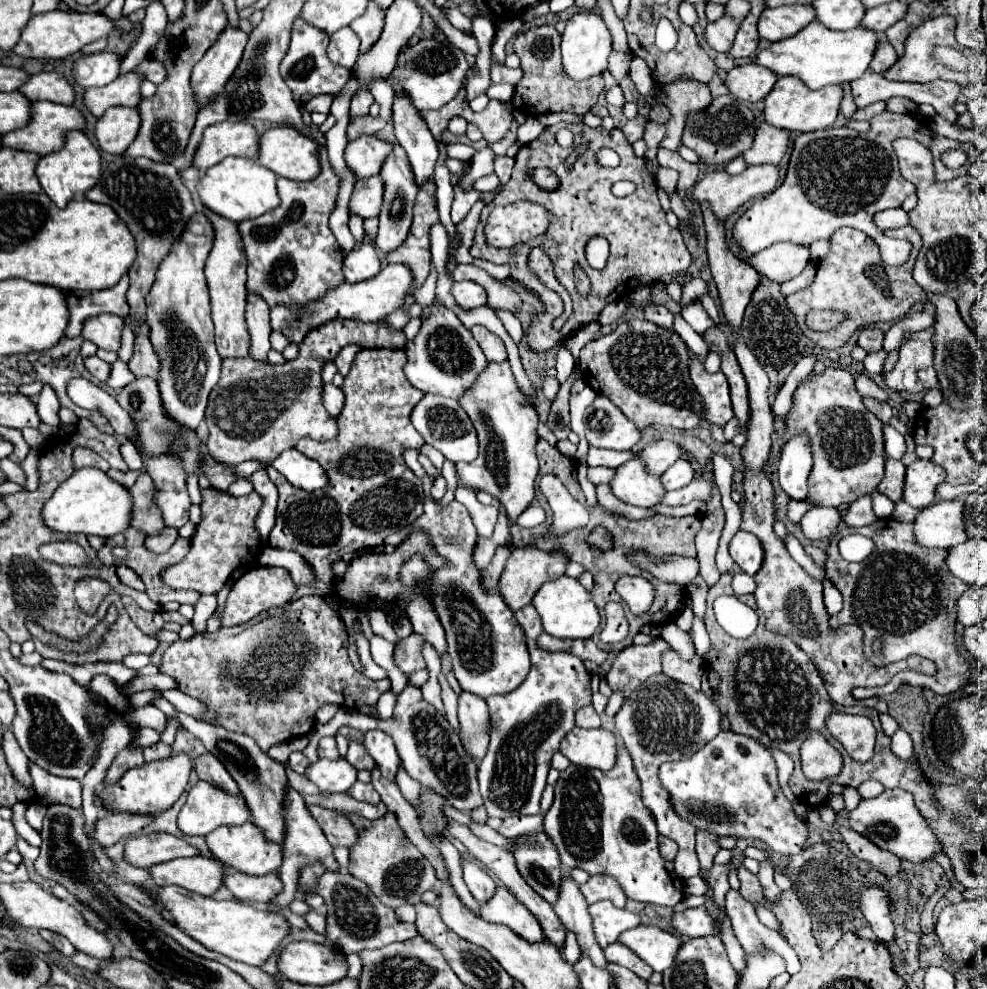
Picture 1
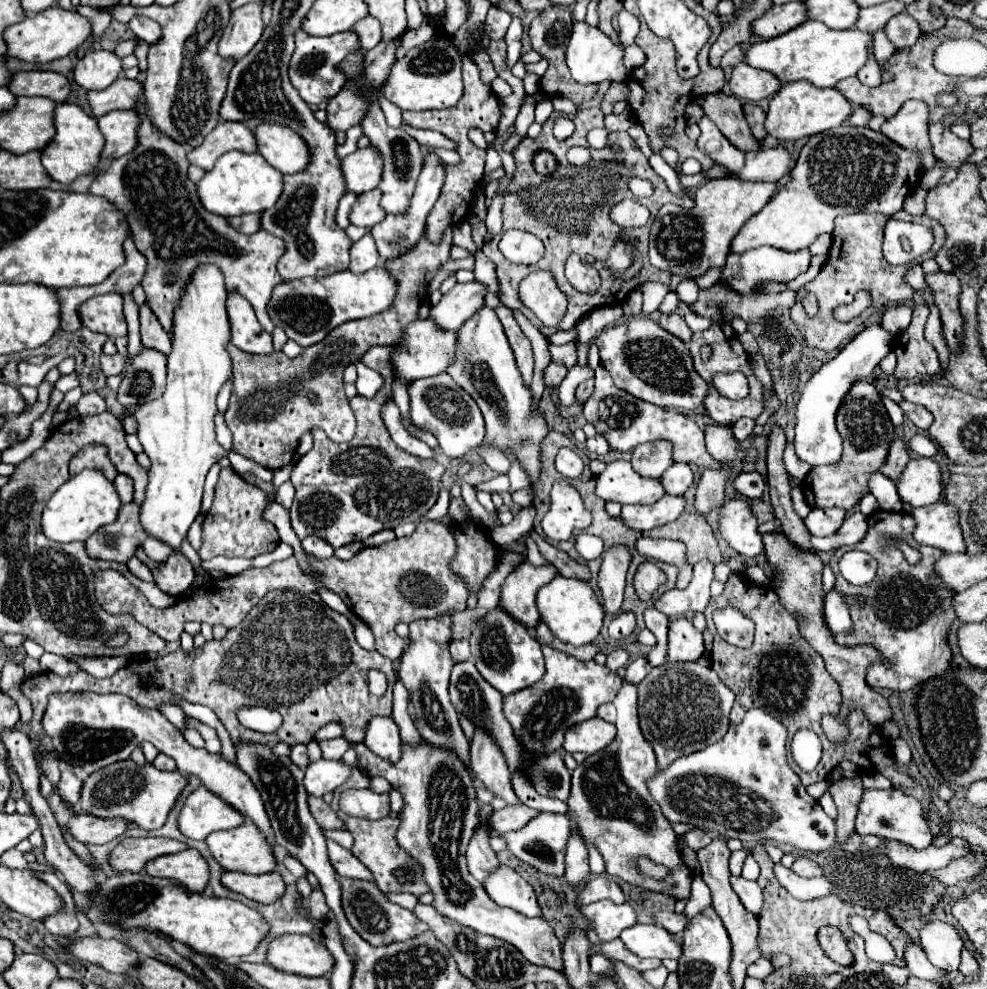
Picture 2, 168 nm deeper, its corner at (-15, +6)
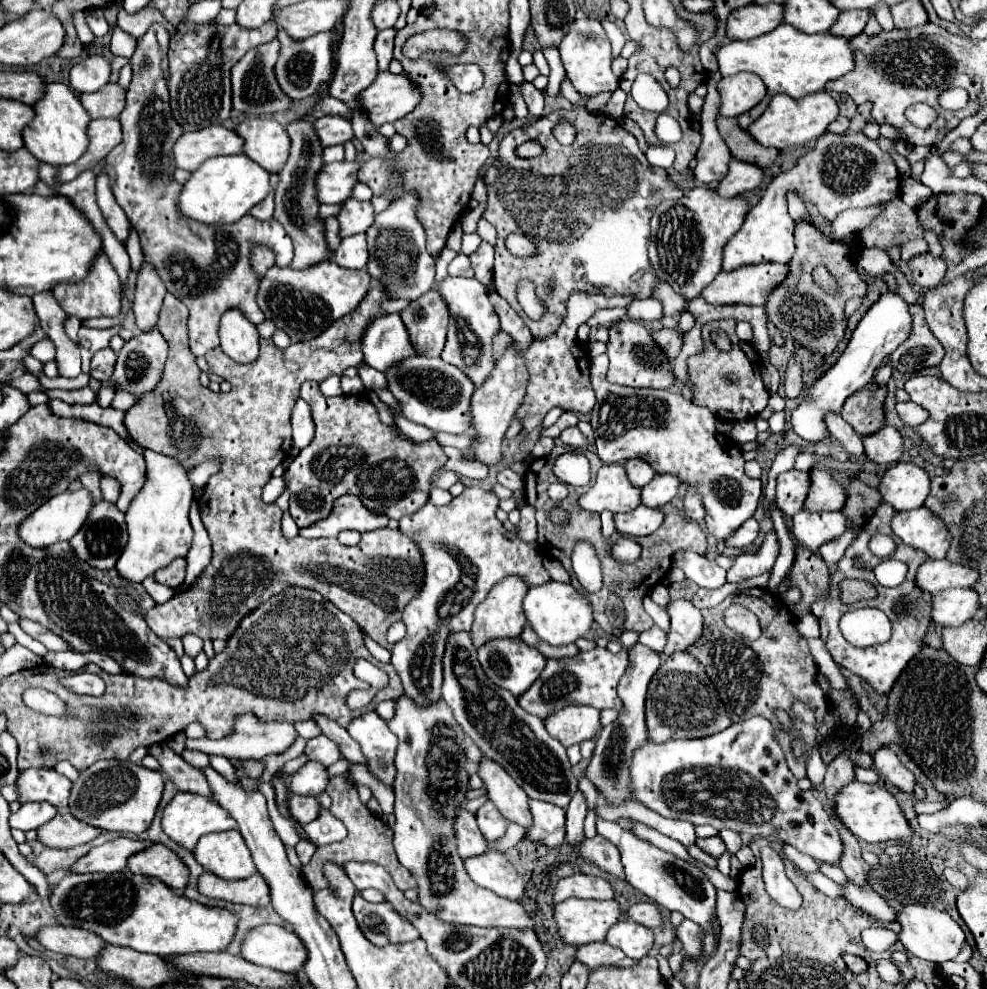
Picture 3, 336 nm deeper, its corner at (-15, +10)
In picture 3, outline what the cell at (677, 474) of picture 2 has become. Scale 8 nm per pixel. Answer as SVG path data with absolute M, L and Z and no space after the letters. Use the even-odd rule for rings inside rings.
M655 475L649 485L641 489L641 505L645 507L663 507L669 503L679 489L679 481L673 475Z

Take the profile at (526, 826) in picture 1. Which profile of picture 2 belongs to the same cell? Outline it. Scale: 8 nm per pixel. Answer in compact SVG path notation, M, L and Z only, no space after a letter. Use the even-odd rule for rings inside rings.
M507 805L505 809L501 811L495 811L491 821L489 821L489 827L495 829L497 833L507 833L507 831L517 831L521 829L523 825L527 825L527 821L531 821L539 811L537 809L531 809L527 805Z

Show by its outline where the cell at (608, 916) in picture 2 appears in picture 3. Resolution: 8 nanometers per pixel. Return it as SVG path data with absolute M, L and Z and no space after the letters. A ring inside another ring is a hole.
M567 899L555 905L553 911L559 937L565 945L581 947L585 943L603 941L609 927L621 917L619 903L611 901L585 901Z

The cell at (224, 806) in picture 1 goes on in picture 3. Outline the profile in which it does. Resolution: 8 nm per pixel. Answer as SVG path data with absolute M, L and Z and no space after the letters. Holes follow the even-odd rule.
M177 793L163 811L161 827L175 843L193 851L203 835L235 829L235 821L207 797Z

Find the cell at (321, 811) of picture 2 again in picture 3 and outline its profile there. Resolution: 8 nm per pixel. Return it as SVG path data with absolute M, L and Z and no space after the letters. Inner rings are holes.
M291 795L287 799L287 809L291 813L291 817L305 825L311 823L317 815L319 815L319 801L317 797L305 797L305 795Z

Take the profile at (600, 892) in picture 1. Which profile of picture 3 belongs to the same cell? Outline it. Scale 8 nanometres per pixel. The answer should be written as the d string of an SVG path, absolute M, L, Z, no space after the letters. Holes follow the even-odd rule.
M575 873L575 875L563 877L563 881L559 881L553 889L553 901L555 903L561 903L569 897L577 897L577 899L613 899L613 889L601 877Z

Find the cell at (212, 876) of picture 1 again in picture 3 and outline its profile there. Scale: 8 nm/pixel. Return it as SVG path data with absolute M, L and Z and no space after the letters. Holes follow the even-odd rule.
M161 843L151 845L141 853L133 853L127 861L127 869L131 873L157 877L175 893L183 893L189 879L189 871L183 865L183 861Z

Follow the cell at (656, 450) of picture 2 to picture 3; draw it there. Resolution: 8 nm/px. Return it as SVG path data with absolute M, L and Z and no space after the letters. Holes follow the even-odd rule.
M641 459L627 461L625 469L627 469L627 479L631 481L631 485L635 485L639 489L645 487L653 479L653 475L655 475L655 471L647 463L643 463Z

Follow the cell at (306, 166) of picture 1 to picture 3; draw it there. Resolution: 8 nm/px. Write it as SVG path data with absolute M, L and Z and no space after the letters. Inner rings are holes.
M245 119L235 127L245 141L243 155L269 173L279 173L289 157L289 135L275 119Z

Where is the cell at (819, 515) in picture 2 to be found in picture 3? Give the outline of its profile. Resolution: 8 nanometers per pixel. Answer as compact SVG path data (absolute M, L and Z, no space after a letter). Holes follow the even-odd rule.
M841 511L835 513L797 513L793 517L793 537L805 549L817 553L821 545L833 541L847 527L847 519Z

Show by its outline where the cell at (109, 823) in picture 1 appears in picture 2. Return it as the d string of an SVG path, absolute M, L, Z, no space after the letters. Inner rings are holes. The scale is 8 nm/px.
M87 813L75 815L71 817L71 821L67 823L71 835L81 841L81 843L91 843L91 845L103 845L109 843L117 837L121 837L129 825L123 819L99 819L99 817L91 817Z

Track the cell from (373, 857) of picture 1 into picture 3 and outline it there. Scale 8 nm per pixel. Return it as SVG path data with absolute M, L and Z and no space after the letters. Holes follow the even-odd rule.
M347 773L339 775L339 777L333 777L325 789L329 793L329 797L333 799L333 805L331 805L331 813L335 817L339 817L349 835L345 837L345 841L339 841L339 843L331 843L331 845L323 845L323 847L317 847L317 851L313 853L311 861L307 865L301 867L301 873L305 877L305 881L311 885L313 891L317 889L327 889L329 881L325 879L323 875L323 865L327 861L343 867L343 863L347 861L373 861L373 863L379 863L381 867L385 867L389 871L389 875L393 877L397 889L405 891L405 889L415 889L415 879L411 877L411 873L407 873L407 869L403 869L403 865L399 865L399 859L395 857L395 849L393 849L393 831L377 817L373 815L361 801L359 801L359 795L357 795L357 789L355 789L355 783L349 779Z

